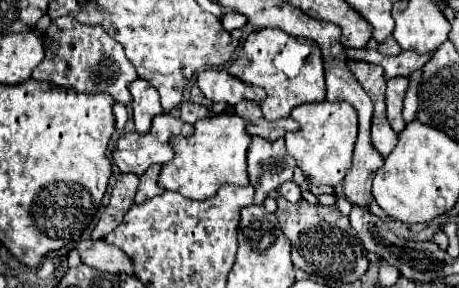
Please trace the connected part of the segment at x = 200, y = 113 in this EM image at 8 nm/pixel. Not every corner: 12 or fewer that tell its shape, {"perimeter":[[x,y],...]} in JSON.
{"perimeter":[[181,104],[181,118],[187,124],[213,114],[201,104]]}

